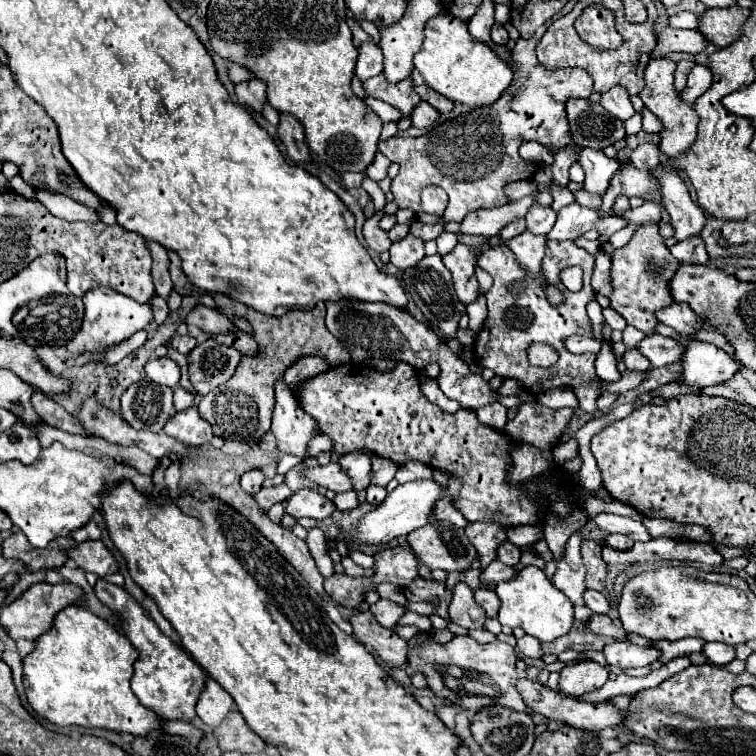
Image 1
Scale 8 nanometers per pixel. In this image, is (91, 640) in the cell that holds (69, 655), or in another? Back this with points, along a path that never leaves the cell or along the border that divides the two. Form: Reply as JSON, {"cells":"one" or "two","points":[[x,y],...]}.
{"cells":"one","points":[[79,640]]}

